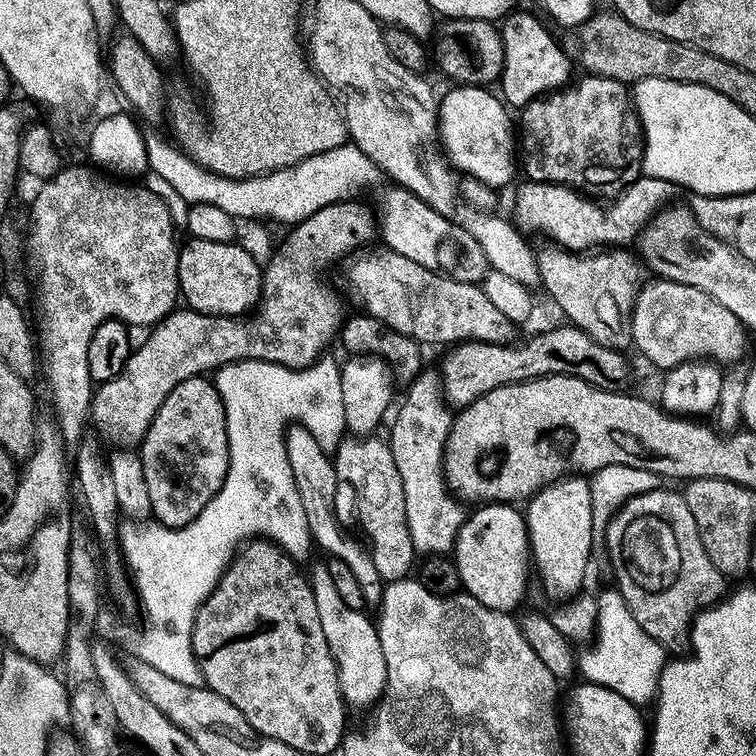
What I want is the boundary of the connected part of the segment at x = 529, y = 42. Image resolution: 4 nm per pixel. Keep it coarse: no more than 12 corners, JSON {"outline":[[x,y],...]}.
{"outline":[[535,11],[499,25],[498,92],[512,110],[573,79]]}

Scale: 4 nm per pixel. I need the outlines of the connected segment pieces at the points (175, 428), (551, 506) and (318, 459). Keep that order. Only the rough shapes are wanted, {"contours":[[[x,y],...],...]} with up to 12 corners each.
{"contours":[[[204,376],[138,445],[152,516],[185,528],[228,477],[222,398]],[[570,476],[526,504],[531,559],[556,596],[581,591],[591,486]],[[311,429],[285,431],[284,445],[313,543],[346,563],[365,605],[385,585],[367,547],[336,516],[335,461]]]}

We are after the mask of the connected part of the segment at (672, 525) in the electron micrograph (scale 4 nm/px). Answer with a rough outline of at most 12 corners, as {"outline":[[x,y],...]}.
{"outline":[[679,491],[638,494],[608,560],[638,626],[669,653],[725,595]]}

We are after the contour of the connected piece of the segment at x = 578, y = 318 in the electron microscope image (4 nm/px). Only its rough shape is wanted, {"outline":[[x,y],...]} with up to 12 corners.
{"outline":[[544,246],[542,288],[573,328],[628,350],[642,264]]}

